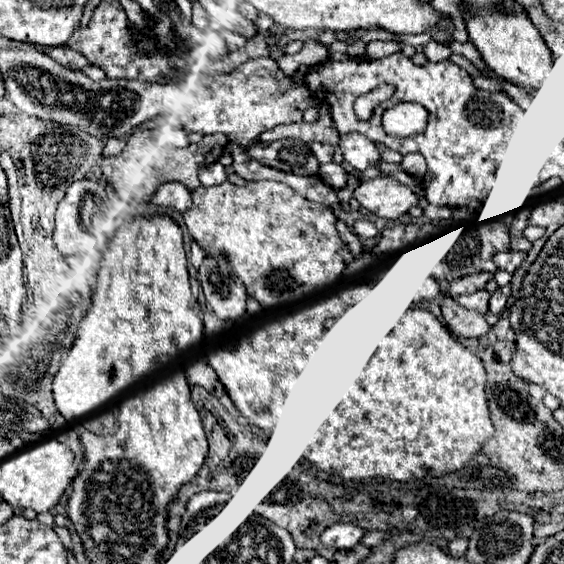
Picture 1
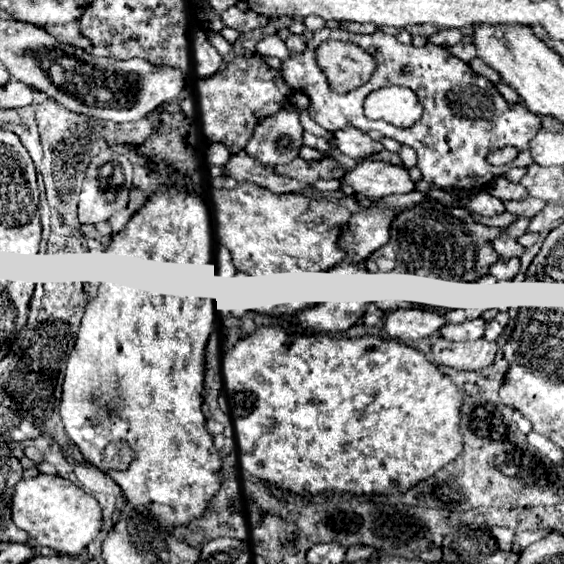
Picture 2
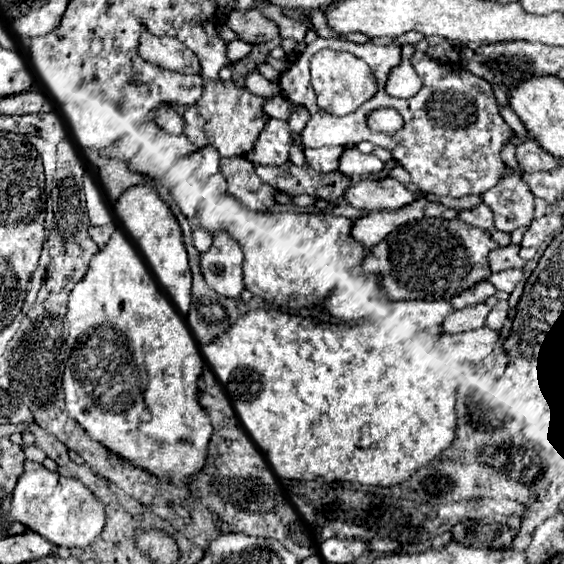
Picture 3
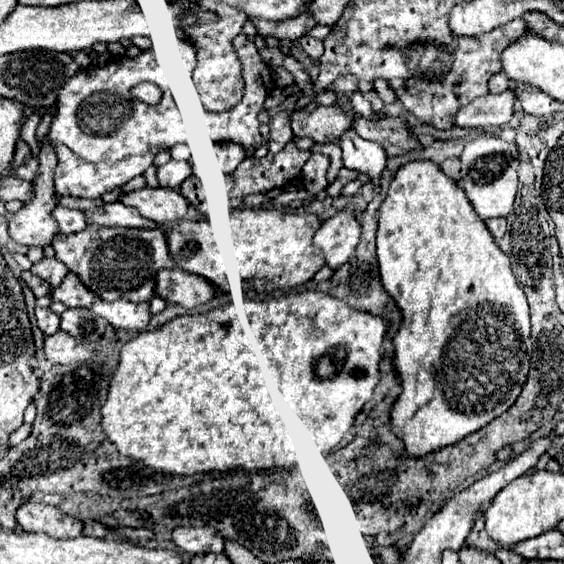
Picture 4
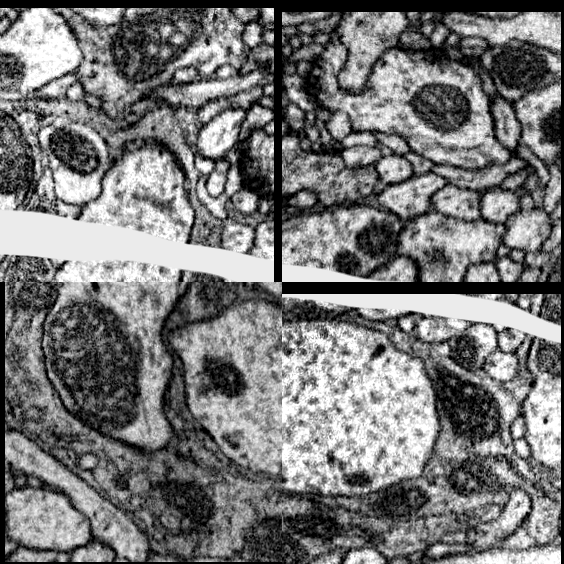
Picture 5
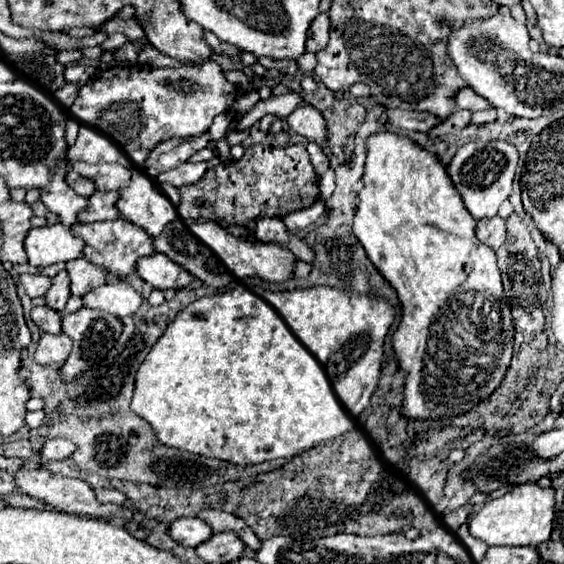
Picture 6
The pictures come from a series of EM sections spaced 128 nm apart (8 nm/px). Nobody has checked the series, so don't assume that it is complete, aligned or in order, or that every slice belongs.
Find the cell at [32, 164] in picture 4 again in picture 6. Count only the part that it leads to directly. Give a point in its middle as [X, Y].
[111, 176]

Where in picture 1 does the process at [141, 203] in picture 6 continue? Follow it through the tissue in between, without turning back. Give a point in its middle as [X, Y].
[385, 197]

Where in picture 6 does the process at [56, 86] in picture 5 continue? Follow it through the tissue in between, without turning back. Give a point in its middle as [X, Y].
[465, 100]

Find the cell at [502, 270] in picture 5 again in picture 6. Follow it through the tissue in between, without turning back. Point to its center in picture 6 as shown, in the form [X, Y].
[56, 297]

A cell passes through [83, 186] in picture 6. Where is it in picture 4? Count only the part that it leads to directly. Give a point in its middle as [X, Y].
[10, 188]

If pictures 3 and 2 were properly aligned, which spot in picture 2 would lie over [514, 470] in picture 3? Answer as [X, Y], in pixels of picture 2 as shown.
[512, 478]

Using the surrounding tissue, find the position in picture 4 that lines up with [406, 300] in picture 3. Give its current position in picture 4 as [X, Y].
[143, 300]

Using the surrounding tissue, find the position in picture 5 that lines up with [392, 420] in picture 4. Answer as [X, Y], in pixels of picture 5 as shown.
[183, 440]

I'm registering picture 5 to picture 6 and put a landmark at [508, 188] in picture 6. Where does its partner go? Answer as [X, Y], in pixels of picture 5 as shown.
[47, 167]

